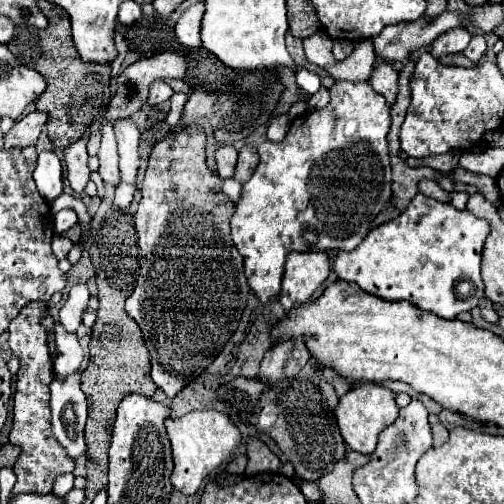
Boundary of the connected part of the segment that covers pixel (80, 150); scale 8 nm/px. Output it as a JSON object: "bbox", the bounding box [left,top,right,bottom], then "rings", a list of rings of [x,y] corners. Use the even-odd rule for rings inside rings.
{"bbox":[63,140,89,192],"rings":[[[77,140],[71,146],[67,146],[63,150],[63,160],[65,160],[65,168],[67,168],[67,180],[71,184],[71,188],[75,192],[83,192],[87,182],[89,182],[89,166],[87,166],[87,148],[85,148],[85,140]]]}

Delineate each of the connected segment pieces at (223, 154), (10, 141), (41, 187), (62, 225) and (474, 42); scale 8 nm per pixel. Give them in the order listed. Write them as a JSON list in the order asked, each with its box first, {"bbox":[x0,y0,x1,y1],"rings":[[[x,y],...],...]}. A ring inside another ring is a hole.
[{"bbox":[217,146,237,178],"rings":[[[221,146],[217,150],[217,172],[221,178],[233,178],[237,164],[237,150],[233,146]]]},{"bbox":[5,112,47,148],"rings":[[[31,112],[25,118],[17,120],[15,126],[5,134],[5,148],[13,148],[13,146],[31,146],[37,144],[37,138],[41,134],[41,126],[47,122],[47,114],[45,112]]]},{"bbox":[33,152,63,204],"rings":[[[41,152],[33,172],[39,194],[51,204],[63,192],[63,166],[55,152]]]},{"bbox":[53,210,77,234],"rings":[[[61,210],[61,212],[53,214],[53,222],[55,222],[55,232],[63,234],[65,230],[69,230],[71,226],[77,224],[77,216],[73,210]]]},{"bbox":[463,34,487,64],"rings":[[[475,34],[475,36],[471,38],[471,42],[467,44],[467,48],[463,50],[463,54],[465,54],[471,62],[475,62],[475,64],[477,64],[477,62],[483,58],[485,50],[487,50],[485,38],[483,38],[483,36],[479,36],[479,34]]]}]

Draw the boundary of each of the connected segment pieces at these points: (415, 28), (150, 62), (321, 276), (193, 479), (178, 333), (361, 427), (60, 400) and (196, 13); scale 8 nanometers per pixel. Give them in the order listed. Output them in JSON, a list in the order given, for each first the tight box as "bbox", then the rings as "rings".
[{"bbox":[373,12,463,62],"rings":[[[443,12],[433,22],[415,20],[399,26],[385,26],[379,36],[373,38],[375,54],[385,62],[403,62],[409,54],[419,50],[425,44],[431,44],[443,32],[461,26],[463,18],[457,12]]]},{"bbox":[105,52,191,120],"rings":[[[161,52],[157,56],[151,56],[151,58],[143,58],[131,66],[127,66],[123,70],[123,74],[117,76],[117,92],[107,108],[107,114],[105,118],[109,120],[117,120],[117,118],[127,118],[127,116],[133,116],[135,112],[141,110],[141,106],[147,102],[147,92],[149,92],[149,86],[151,82],[155,80],[165,80],[175,92],[183,92],[183,94],[189,94],[191,88],[187,86],[185,82],[185,74],[187,74],[187,56],[183,52]]]},{"bbox":[281,252,331,312],"rings":[[[291,252],[285,262],[281,306],[289,312],[305,304],[331,272],[327,252]]]},{"bbox":[165,408,241,494],"rings":[[[213,408],[195,410],[177,420],[167,418],[165,428],[173,448],[173,464],[175,464],[171,474],[171,484],[175,490],[183,494],[195,494],[205,476],[209,476],[227,456],[231,456],[241,440],[239,428],[225,414]]]},{"bbox":[125,124,247,398],"rings":[[[199,124],[179,128],[177,136],[167,136],[153,146],[145,172],[141,202],[135,212],[135,230],[139,230],[141,266],[137,286],[125,302],[125,312],[139,324],[145,346],[151,354],[153,382],[173,398],[217,358],[221,348],[237,330],[241,312],[247,304],[247,280],[243,276],[243,258],[231,242],[229,220],[235,204],[221,192],[221,178],[205,162],[205,130]]]},{"bbox":[335,382,399,454],"rings":[[[363,382],[357,384],[355,388],[351,388],[345,396],[341,396],[341,402],[337,404],[335,416],[337,416],[337,424],[341,430],[343,440],[347,442],[347,446],[359,454],[371,454],[377,446],[377,436],[381,430],[385,430],[389,424],[395,422],[399,414],[399,408],[395,404],[395,394],[381,384],[373,384],[373,382]]]},{"bbox":[49,372,87,460],"rings":[[[73,372],[71,376],[55,376],[55,380],[49,386],[51,390],[51,412],[53,412],[53,434],[61,442],[61,446],[69,452],[73,460],[79,458],[79,454],[85,452],[85,440],[83,440],[83,428],[87,420],[87,398],[81,390],[81,374]]]},{"bbox":[175,4,203,48],"rings":[[[193,4],[177,20],[177,24],[175,24],[175,36],[177,36],[177,40],[185,48],[199,48],[201,46],[201,38],[199,38],[201,18],[203,18],[203,4]]]}]

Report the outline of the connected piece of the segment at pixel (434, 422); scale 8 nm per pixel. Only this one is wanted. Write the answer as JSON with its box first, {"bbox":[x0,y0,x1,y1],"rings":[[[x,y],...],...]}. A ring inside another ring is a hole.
{"bbox":[429,414,449,446],"rings":[[[429,414],[429,424],[433,430],[433,446],[441,446],[449,438],[449,430],[441,424],[441,420],[435,414]]]}

